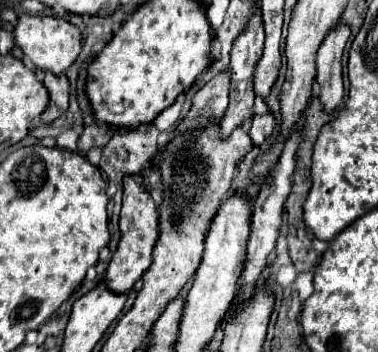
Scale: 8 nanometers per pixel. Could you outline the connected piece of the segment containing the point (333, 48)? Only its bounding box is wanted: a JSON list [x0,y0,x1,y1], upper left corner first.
[316,24,350,112]

